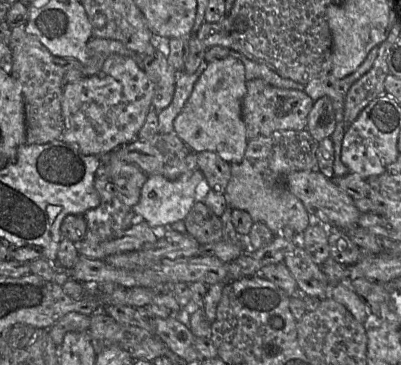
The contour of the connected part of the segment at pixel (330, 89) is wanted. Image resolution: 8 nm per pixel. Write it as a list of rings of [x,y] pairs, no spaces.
[[[380,45],[374,47],[357,70],[347,77],[337,79],[331,73],[329,73],[304,85],[303,91],[314,101],[321,97],[329,97],[332,100],[335,112],[336,127],[330,139],[332,140],[334,147],[333,169],[335,176],[341,177],[349,173],[347,166],[341,160],[341,140],[343,139],[345,132],[343,119],[346,95],[352,85],[372,68],[378,55],[379,47]]]

